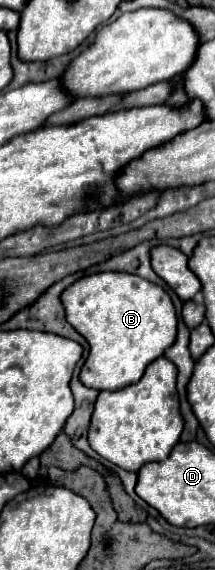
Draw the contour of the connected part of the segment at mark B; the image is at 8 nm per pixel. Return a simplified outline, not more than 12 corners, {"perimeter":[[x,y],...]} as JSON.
{"perimeter":[[124,272],[62,292],[82,384],[120,390],[176,342],[176,308]]}

